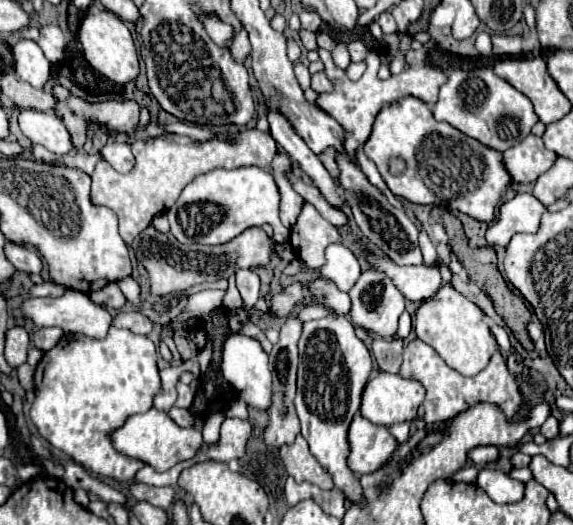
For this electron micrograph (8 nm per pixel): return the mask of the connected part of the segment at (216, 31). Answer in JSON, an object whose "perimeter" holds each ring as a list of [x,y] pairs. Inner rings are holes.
{"perimeter":[[[205,16],[203,22],[205,22],[205,28],[207,28],[209,36],[211,36],[219,46],[225,46],[227,40],[233,36],[233,28],[231,28],[229,24],[221,22],[221,20],[215,18],[215,16]]]}

